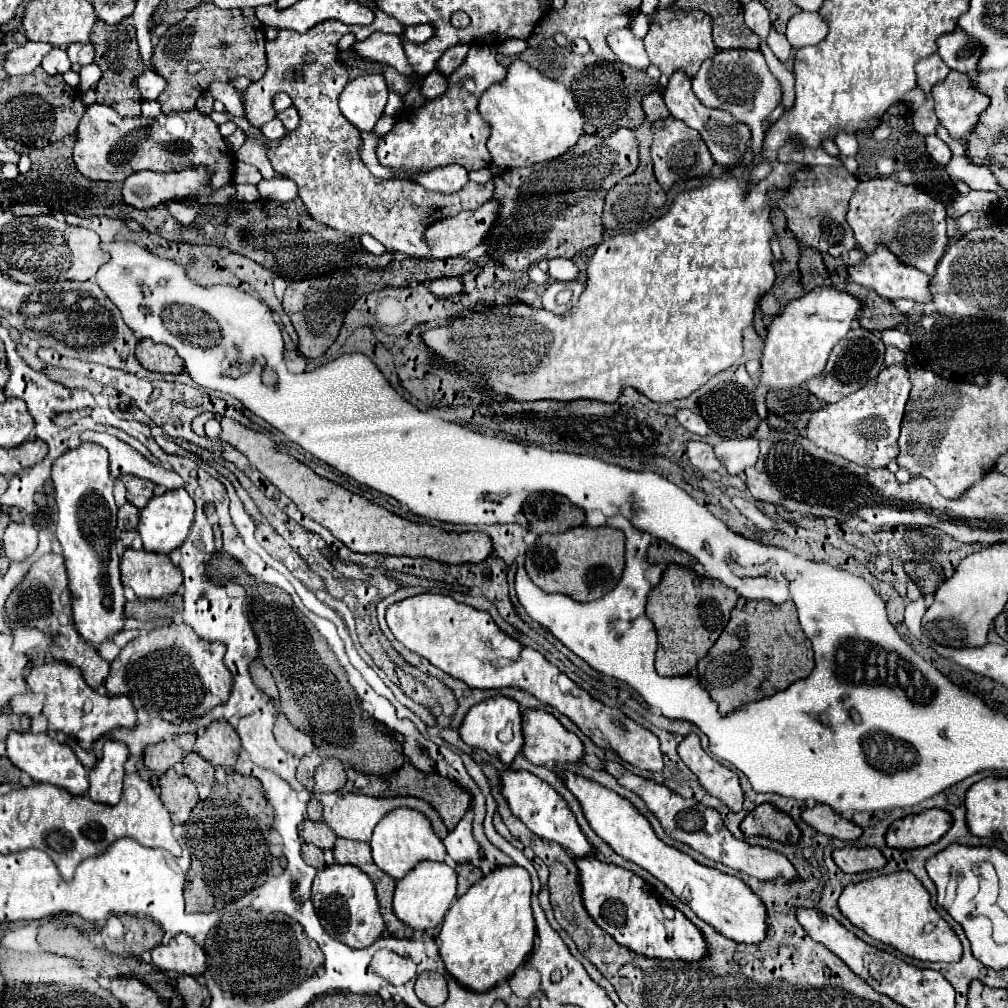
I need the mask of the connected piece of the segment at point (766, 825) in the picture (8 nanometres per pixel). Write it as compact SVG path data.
M773 805L755 807L747 815L747 819L743 819L743 833L769 837L769 839L785 843L785 845L795 845L801 839L801 831L797 829L791 815L779 811Z

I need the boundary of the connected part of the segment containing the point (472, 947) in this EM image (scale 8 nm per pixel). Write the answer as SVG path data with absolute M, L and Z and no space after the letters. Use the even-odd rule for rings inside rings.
M519 865L497 867L481 877L445 913L439 931L439 953L445 969L471 991L489 991L499 981L507 981L529 957L535 939L531 911L531 881L527 869Z

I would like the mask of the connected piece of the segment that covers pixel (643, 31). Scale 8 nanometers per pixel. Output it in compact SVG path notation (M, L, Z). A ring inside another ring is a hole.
M639 12L639 15L631 22L631 28L634 35L643 39L649 30L649 15Z

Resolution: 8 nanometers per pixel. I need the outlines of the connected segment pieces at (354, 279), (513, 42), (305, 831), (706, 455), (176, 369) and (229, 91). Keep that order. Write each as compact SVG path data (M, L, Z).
M349 267L331 277L289 283L285 297L283 297L283 309L289 315L293 327L299 335L299 351L305 357L323 355L329 349L329 345L337 339L343 319L345 319L347 311L355 305L355 301L361 295L369 293L371 289L381 289L381 287L385 287L383 279L375 271L365 269L365 267Z
M507 39L507 41L503 41L501 45L499 45L499 53L503 53L503 55L519 55L519 53L523 53L525 51L525 47L527 47L527 39Z
M303 819L301 821L301 829L299 835L303 837L305 843L313 843L319 849L331 849L335 845L337 835L331 831L331 827L327 827L327 823L323 821L311 821L311 819Z
M689 441L687 455L689 455L689 461L693 463L693 467L697 467L699 471L719 471L723 467L721 461L715 457L713 445L709 445L705 441Z
M143 339L137 343L135 355L139 363L149 371L159 371L159 373L181 373L183 371L181 357L169 345L153 343L151 339Z
M215 81L215 83L209 85L207 91L213 95L213 99L219 99L219 101L227 107L227 111L229 111L231 115L235 115L235 117L243 117L241 95L233 89L231 83L219 83L219 81Z

